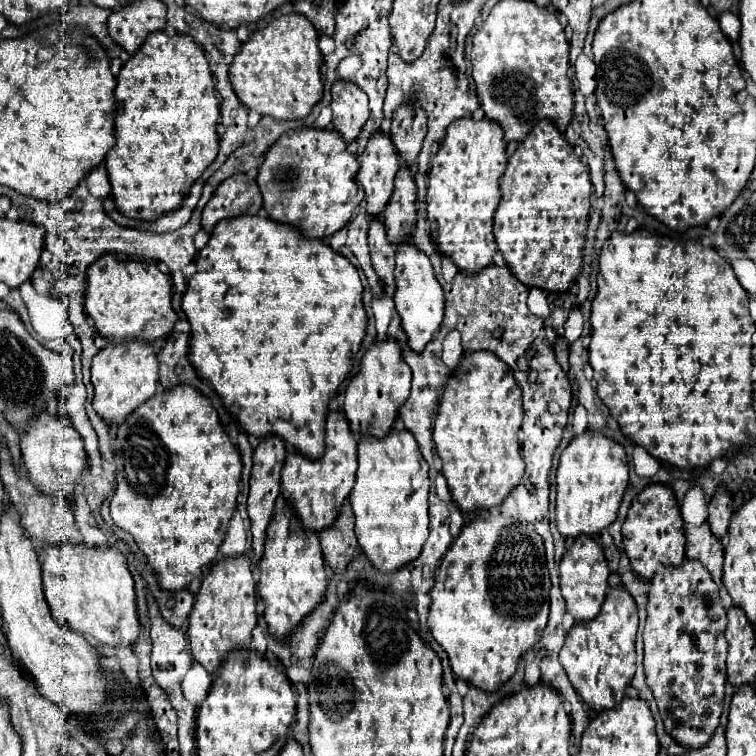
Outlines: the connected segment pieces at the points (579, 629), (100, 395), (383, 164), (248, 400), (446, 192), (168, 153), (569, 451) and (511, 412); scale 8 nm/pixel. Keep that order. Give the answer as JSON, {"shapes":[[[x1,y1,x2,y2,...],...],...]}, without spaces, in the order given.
{"shapes":[[[619,585,609,589,607,599,595,619,589,623,575,623,567,633,559,661,567,671,577,695,595,711,617,707,625,689,635,675,635,633,637,633,637,607,629,591]],[[131,341,125,345,107,345,91,363,91,381,95,387,93,409,107,425,121,425,143,401,151,399,159,381,159,361,149,343]],[[377,133,369,139,369,145,359,157,359,183,365,189,367,215,377,217,383,213,393,193,393,179,399,171,399,155,389,141,389,135]],[[243,215,231,221,221,221,215,227,207,247,197,253,195,265,197,265,197,273,189,279,189,287,183,297,181,307,191,325,189,357,197,375,215,387,215,391,221,395,223,405,229,409,231,415,235,415,237,423,243,427,247,435,253,435,257,439,263,439,267,435,277,435,283,441,287,441,291,447,295,447,301,455,309,459,321,457,325,453,325,417,329,413,329,403,339,393,341,383,347,379,353,367,353,357,359,351,361,341,367,333,367,313,361,301,363,285,361,285,357,269,341,253,335,253,327,243,319,239,313,239,313,241,303,239,289,225,283,225,269,217,259,217,259,215]],[[465,117,447,127,447,137,429,171,427,219,435,225,439,253,451,257,461,273,473,275,493,263,497,251,493,241,493,213,501,199,499,179,505,173,505,167,505,141,497,123]],[[159,31,159,33,151,33,147,37,147,41,141,45,141,49,123,65,119,77,117,77,117,89,115,89,115,99,117,99,117,117,115,117,115,137,117,137,117,145,107,153,105,157,105,167,109,171,109,181,111,181,111,195,113,201,117,205,117,209,131,219,143,219,143,221,155,221,157,217,161,217,163,213,175,211,179,209,179,205,183,205,183,197,187,197,191,185,201,177,201,173,215,161,217,153,219,153,219,135,215,131,217,127,217,119,219,119,219,99,215,93,215,83,213,83,213,75,209,71,209,63,205,59,203,49,189,37,189,35,173,35,169,37,167,33]],[[599,431,577,435,561,453,557,469,557,531,563,537,595,537,607,529,621,507,627,489,627,455,625,449]],[[493,353,463,355,459,371,449,377,443,391,433,427,437,455,443,461,441,473,461,513,499,507,519,485,525,471,517,437,521,421,521,389,511,369]]]}

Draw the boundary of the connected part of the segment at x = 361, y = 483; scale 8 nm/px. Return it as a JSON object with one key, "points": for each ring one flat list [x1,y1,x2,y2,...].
{"points":[[391,429,387,437,363,437,359,443,357,481,349,495,355,513,355,535,375,571,393,573,415,561,429,537,427,495,429,465,409,431]]}

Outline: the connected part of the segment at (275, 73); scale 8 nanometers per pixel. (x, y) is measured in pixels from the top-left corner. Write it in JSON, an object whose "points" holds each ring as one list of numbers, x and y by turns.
{"points":[[293,13,271,21,263,31,255,31,229,69,229,79,239,101,259,115,273,119,303,119,323,97,319,33,307,17]]}

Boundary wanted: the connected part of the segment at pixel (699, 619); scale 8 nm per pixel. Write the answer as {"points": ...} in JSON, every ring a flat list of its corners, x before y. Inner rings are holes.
{"points":[[683,561,679,567,661,565,651,579,645,641,645,677,653,691,665,731,683,747,699,749,711,741,725,701,727,611,721,605,719,587,699,561]]}

